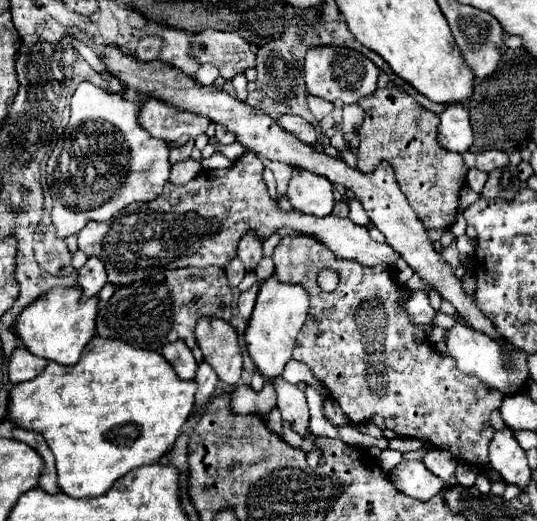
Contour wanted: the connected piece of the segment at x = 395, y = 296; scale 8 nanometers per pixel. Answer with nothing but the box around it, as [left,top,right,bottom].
[274,235,504,481]

